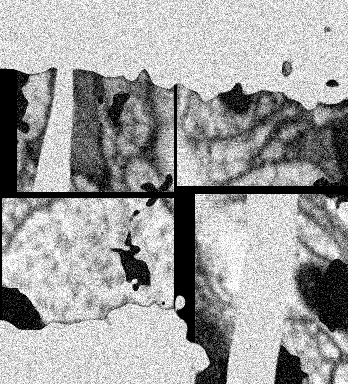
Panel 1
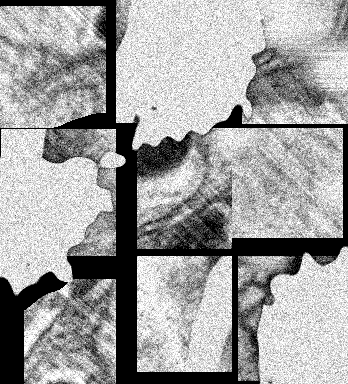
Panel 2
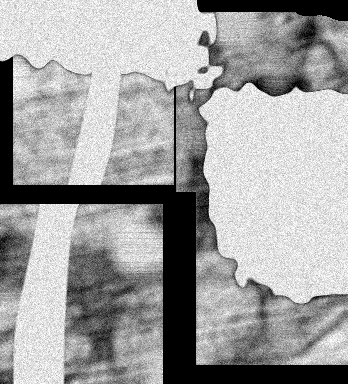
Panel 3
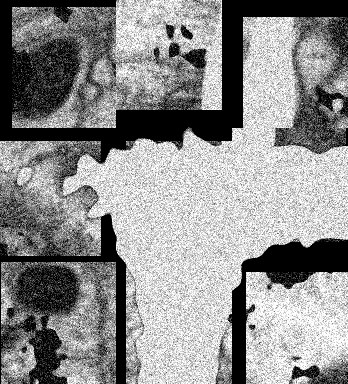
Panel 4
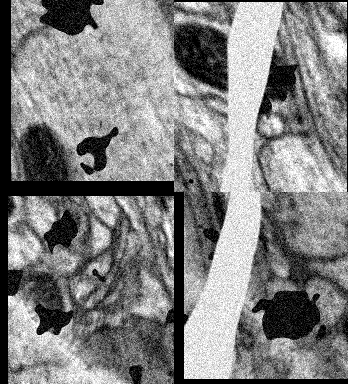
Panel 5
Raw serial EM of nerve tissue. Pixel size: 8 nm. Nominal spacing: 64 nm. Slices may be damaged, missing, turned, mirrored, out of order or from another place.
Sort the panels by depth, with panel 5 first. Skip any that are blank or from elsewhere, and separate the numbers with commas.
5, 4, 3, 2, 1

